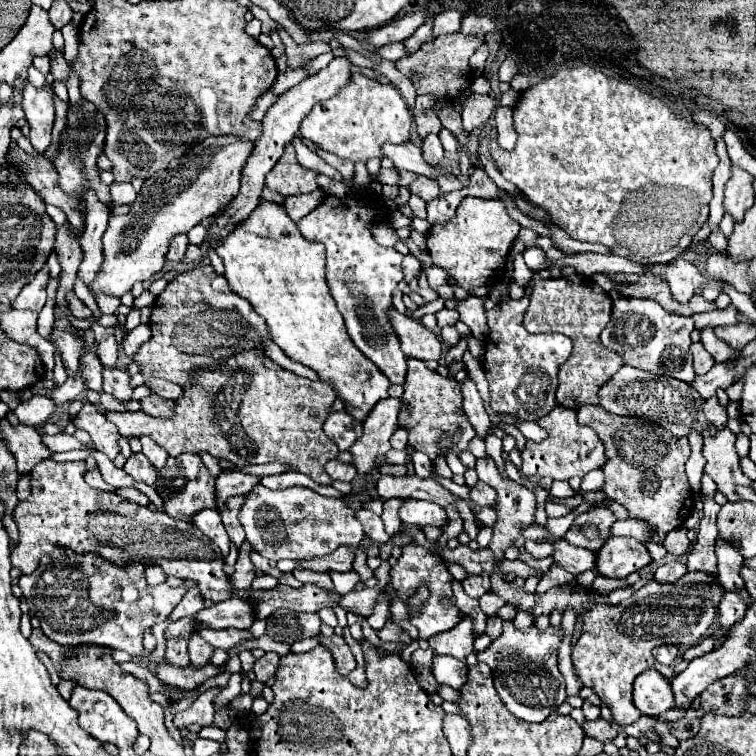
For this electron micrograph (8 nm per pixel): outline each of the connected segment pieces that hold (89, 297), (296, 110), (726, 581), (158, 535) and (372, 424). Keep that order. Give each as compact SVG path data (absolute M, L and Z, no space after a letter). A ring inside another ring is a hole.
M79 278L75 280L74 292L77 297L91 309L95 317L102 314L95 299L93 298L93 295L91 294L90 289L81 280L79 280Z
M333 58L333 62L327 68L323 68L315 76L309 76L303 82L299 82L297 86L293 86L289 92L283 94L283 98L279 98L267 110L267 114L263 118L263 134L255 140L255 150L251 152L251 156L247 158L247 162L243 166L243 182L241 182L239 194L221 212L221 216L213 218L213 222L207 226L207 234L211 234L211 238L227 238L227 234L231 234L231 230L235 230L235 222L243 222L243 218L247 218L247 214L251 214L251 210L255 210L255 206L261 202L261 190L265 186L265 176L281 158L285 144L289 144L299 134L299 122L311 112L311 108L315 104L325 102L327 98L335 96L339 92L339 88L347 84L347 80L351 76L349 66L351 66L351 62L347 58Z
M717 542L717 560L719 560L719 584L725 592L729 590L743 590L743 580L739 574L739 566L743 564L743 556L739 554L739 548L731 542Z
M43 460L29 474L31 480L31 496L17 504L15 522L19 526L21 542L11 552L11 562L23 574L31 574L37 568L41 554L51 554L55 544L77 552L97 552L107 560L117 564L123 562L143 562L159 564L163 572L169 576L177 576L181 580L193 580L203 598L213 602L221 602L227 598L249 598L255 602L257 618L263 620L273 612L287 608L293 612L319 612L321 608L339 606L341 596L335 590L323 590L313 584L305 584L303 588L277 586L273 590L233 590L229 584L229 576L223 572L223 556L219 554L219 546L199 534L187 522L177 522L165 512L153 512L145 506L137 506L117 494L107 494L91 488L85 478L85 462L55 462Z
M385 398L381 400L367 420L363 422L363 436L351 446L353 466L359 476L369 476L371 470L377 466L377 458L385 456L391 450L389 438L399 428L397 416L403 408L403 400L399 398Z

